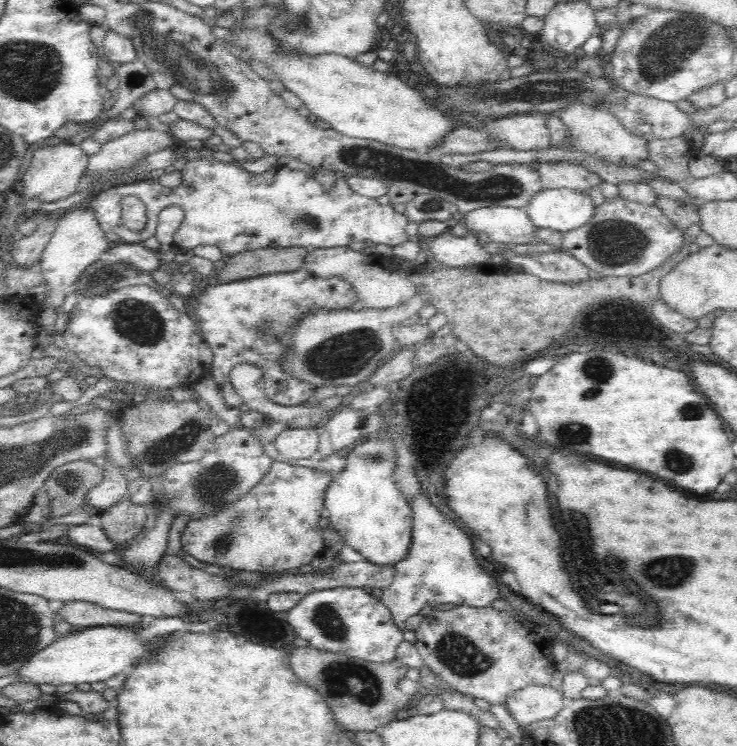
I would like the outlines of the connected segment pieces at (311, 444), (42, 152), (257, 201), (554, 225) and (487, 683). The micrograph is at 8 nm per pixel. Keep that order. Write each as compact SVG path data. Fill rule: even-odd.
M285 429L276 437L273 444L277 452L273 461L308 463L309 458L318 451L319 431L316 429Z
M68 141L36 149L30 166L24 170L26 174L20 177L21 196L26 199L40 197L44 203L67 198L78 190L76 184L85 172L88 159L79 144Z
M196 158L186 161L182 173L182 182L174 189L164 188L152 181L132 182L130 184L110 186L108 190L96 193L90 200L96 219L102 231L118 235L119 243L144 246L145 241L155 237L157 220L162 210L176 206L183 211L184 217L177 233L173 237L174 247L182 250L194 250L198 246L215 246L224 256L234 256L245 251L264 249L293 249L304 247L308 253L317 249L348 247L353 242L371 240L392 248L412 239L408 229L411 227L406 216L395 212L392 205L380 206L377 200L355 194L345 180L338 179L334 190L326 194L322 186L302 170L291 170L284 165L277 165L262 174L253 174L240 166L241 162L221 162L213 158ZM124 197L138 198L147 209L146 230L142 234L133 234L121 222L121 204Z
M566 189L540 191L539 194L534 196L526 211L532 224L544 235L551 232L566 234L570 230L584 226L595 213L594 204L588 194L583 194L582 191Z
M460 605L451 610L434 609L415 630L414 642L424 666L442 679L450 687L450 691L460 693L472 701L485 700L494 706L505 706L516 692L526 686L550 685L552 675L560 668L554 663L550 640L542 639L536 631L525 628L510 612L495 610L490 606L474 608Z

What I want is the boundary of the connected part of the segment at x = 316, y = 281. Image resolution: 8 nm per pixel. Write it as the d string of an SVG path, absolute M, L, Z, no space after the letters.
M296 270L296 272L278 272L276 274L264 274L252 278L244 278L236 282L210 282L208 288L200 289L200 298L196 302L194 314L198 318L198 327L201 337L206 341L214 351L214 360L207 369L210 375L220 385L223 397L228 406L243 408L243 402L238 398L235 388L231 385L230 371L239 364L250 363L256 365L262 371L264 393L269 399L274 400L276 404L284 406L296 406L302 404L314 394L316 386L294 378L285 368L283 362L289 353L291 345L291 336L293 330L300 326L302 318L308 314L314 314L318 310L352 310L354 303L358 301L354 289L350 283L344 279L331 278L322 279L314 277L310 272Z

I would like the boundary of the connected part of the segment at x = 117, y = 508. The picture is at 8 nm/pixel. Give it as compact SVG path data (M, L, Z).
M124 498L107 509L100 519L102 531L114 546L126 545L143 531L147 521L146 507L132 504Z

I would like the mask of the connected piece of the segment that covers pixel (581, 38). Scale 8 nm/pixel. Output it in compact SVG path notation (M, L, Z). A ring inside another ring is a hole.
M584 1L557 3L543 18L537 37L540 42L564 54L574 55L596 34L595 12Z

